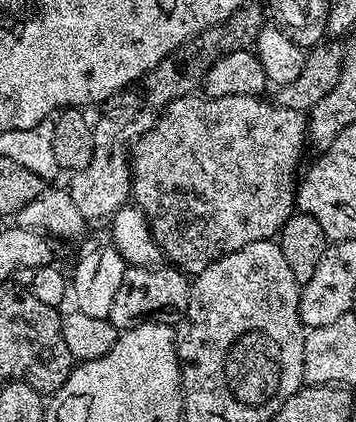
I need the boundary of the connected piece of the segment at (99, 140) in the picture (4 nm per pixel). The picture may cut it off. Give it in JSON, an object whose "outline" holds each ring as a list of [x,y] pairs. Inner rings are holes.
{"outline":[[[144,109],[120,115],[101,115],[93,126],[93,154],[87,167],[76,170],[67,183],[70,198],[87,219],[93,217],[112,218],[113,214],[131,197],[130,149],[138,137],[150,129],[155,120],[154,110]]]}

